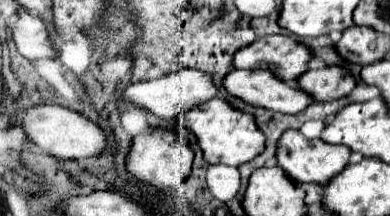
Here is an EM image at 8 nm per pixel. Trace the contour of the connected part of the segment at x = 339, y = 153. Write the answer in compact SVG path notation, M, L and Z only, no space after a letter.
M288 130L282 134L278 142L278 164L286 170L286 174L298 184L328 184L338 172L342 172L350 160L352 150L346 146L328 144L324 140L308 140L298 130Z

